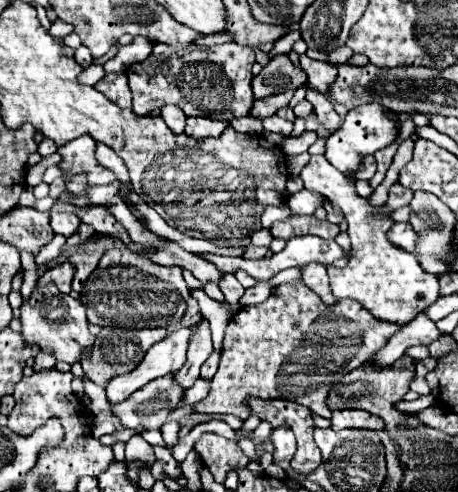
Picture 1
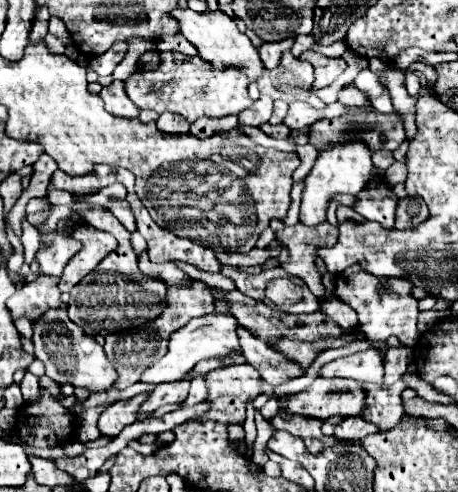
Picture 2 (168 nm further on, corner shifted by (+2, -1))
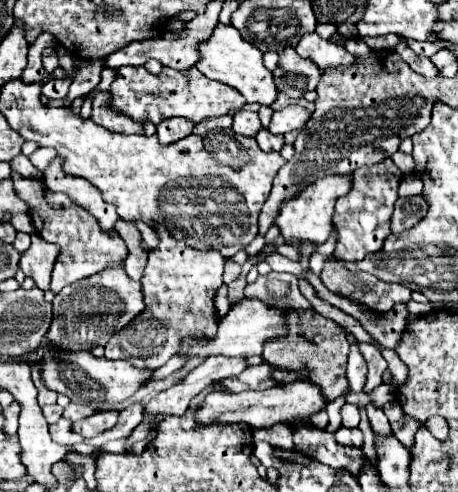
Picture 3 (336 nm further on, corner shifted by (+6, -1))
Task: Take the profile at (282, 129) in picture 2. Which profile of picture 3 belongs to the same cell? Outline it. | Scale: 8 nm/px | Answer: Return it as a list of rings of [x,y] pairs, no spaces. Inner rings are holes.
[[[265,128],[255,136],[255,140],[257,140],[257,144],[259,144],[259,148],[263,152],[271,152],[271,150],[281,150],[283,148],[283,136],[275,136]]]

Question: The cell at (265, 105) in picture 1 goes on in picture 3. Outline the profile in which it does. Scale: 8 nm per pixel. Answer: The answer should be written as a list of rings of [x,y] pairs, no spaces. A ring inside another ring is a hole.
[[[239,110],[233,118],[233,126],[231,130],[235,134],[241,134],[241,136],[255,136],[259,130],[261,130],[261,120],[257,116],[257,112],[245,112],[245,110]]]

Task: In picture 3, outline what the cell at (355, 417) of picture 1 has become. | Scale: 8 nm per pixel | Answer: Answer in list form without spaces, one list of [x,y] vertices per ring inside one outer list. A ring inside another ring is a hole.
[[[339,428],[337,432],[335,432],[335,438],[337,438],[337,442],[339,444],[347,444],[347,446],[353,446],[353,448],[361,448],[363,446],[363,432],[359,430],[359,428],[353,428],[353,430],[349,430],[349,428]]]

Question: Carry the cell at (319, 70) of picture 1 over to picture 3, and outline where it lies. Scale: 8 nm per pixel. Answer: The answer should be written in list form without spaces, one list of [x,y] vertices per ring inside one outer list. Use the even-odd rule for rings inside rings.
[[[317,32],[305,34],[295,50],[299,56],[311,58],[321,70],[327,70],[331,66],[347,66],[347,64],[355,62],[353,54],[349,54],[343,46],[339,46],[331,40],[323,40]]]

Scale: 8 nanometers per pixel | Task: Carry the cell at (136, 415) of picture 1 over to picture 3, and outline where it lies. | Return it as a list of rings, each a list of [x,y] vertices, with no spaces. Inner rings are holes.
[[[97,412],[85,420],[73,422],[73,430],[77,434],[81,434],[83,438],[91,438],[91,436],[97,436],[97,434],[109,430],[111,426],[115,426],[117,416],[119,416],[119,412]]]

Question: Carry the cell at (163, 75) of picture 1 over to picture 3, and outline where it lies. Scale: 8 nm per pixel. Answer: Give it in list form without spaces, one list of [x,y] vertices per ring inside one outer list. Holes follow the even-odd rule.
[[[123,66],[123,68],[117,68],[117,76],[115,76],[115,82],[109,86],[109,94],[111,94],[113,110],[129,118],[135,118],[135,122],[139,124],[149,120],[155,126],[173,116],[183,116],[193,122],[203,122],[209,118],[225,116],[231,108],[245,106],[245,98],[241,98],[237,90],[221,82],[213,82],[205,78],[197,68],[191,68],[187,72],[163,68],[161,74],[153,76],[143,66],[139,68]]]

